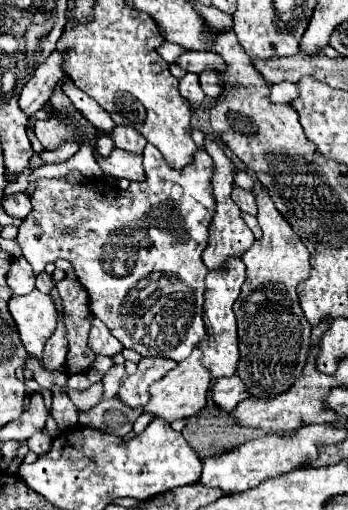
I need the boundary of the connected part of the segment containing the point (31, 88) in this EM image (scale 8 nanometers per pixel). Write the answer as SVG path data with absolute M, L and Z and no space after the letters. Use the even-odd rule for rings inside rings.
M56 49L50 53L50 57L38 65L34 77L24 85L20 93L20 109L30 117L36 111L44 107L44 103L52 95L52 87L56 87L58 81L66 79L64 75L64 51Z

